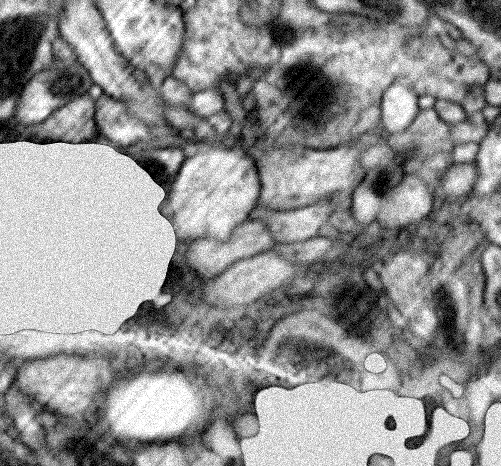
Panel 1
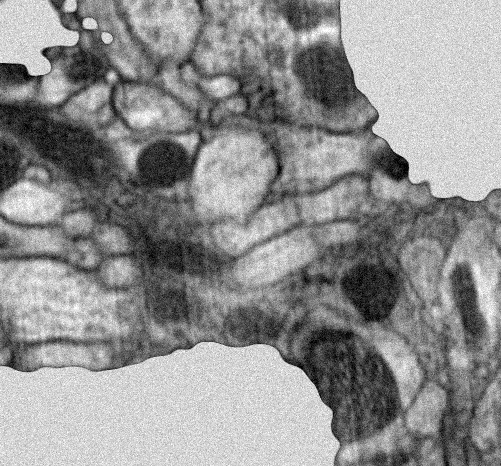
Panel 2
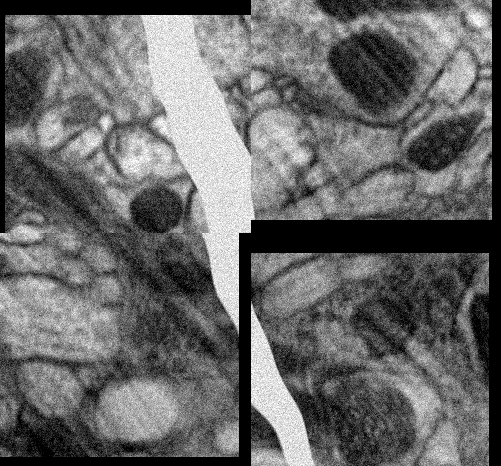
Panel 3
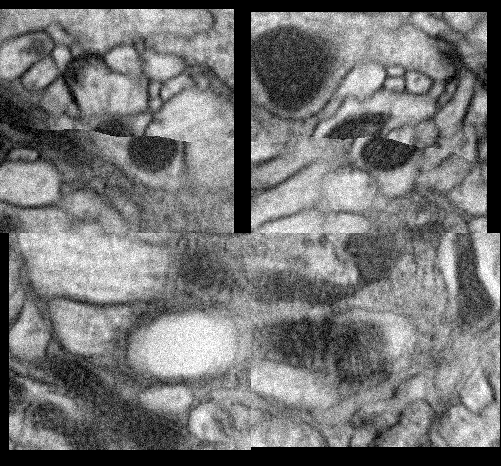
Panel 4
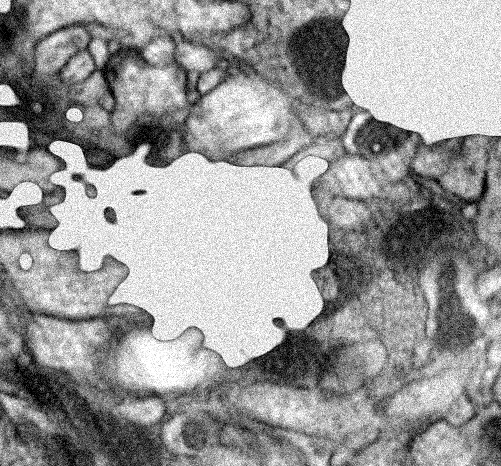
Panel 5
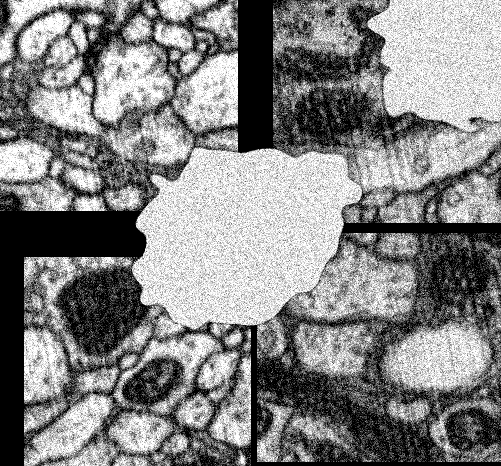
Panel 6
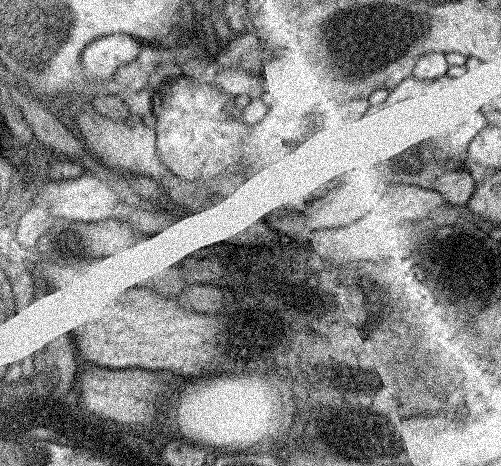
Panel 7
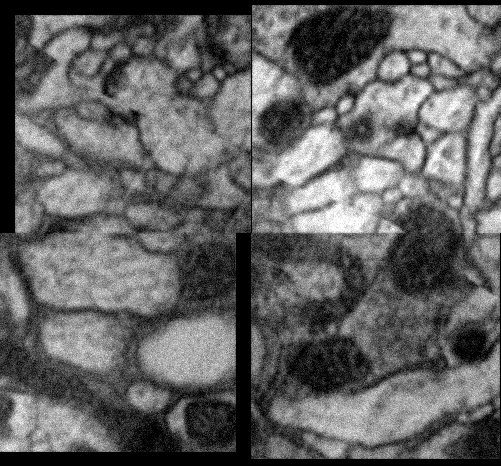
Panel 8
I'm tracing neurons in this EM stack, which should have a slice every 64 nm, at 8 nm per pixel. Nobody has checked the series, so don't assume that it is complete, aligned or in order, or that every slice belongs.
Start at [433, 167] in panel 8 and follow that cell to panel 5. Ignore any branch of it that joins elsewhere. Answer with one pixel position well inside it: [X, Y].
[466, 178]

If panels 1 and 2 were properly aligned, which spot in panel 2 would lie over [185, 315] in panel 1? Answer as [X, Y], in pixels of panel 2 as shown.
[203, 297]

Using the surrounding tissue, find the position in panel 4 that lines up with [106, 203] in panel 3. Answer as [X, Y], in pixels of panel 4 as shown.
[102, 141]

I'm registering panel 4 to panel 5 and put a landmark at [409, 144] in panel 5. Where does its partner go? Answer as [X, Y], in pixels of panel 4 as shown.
[415, 158]

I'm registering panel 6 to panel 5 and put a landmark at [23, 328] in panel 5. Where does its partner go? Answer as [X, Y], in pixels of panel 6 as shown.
[284, 335]

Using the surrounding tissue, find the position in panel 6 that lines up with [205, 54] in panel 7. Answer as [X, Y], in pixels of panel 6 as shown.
[132, 9]

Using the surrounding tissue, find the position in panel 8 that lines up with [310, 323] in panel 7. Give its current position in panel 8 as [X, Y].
[275, 264]

